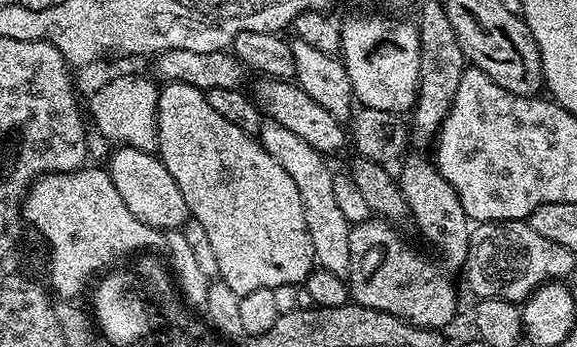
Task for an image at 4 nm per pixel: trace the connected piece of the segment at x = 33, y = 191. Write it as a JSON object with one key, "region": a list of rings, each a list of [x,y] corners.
{"region":[[[83,166],[75,172],[49,172],[47,176],[41,176],[39,180],[34,181],[27,190],[26,197],[22,199],[23,221],[29,227],[31,224],[50,243],[48,261],[55,268],[52,271],[55,277],[49,281],[52,290],[56,296],[71,301],[78,298],[86,279],[93,272],[101,273],[107,266],[115,263],[113,260],[117,256],[122,256],[125,252],[134,254],[139,250],[149,249],[146,248],[149,244],[161,245],[164,240],[159,229],[149,228],[147,224],[140,222],[140,218],[136,218],[136,214],[132,214],[132,210],[128,210],[128,206],[124,206],[124,198],[120,198],[120,193],[116,191],[116,186],[105,167],[90,167]]]}

